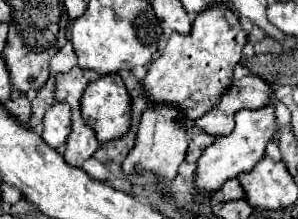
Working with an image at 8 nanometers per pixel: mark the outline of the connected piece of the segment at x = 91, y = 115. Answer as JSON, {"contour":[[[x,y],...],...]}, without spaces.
{"contour":[[[110,73],[110,75],[104,75],[100,77],[98,81],[92,81],[84,95],[82,95],[82,117],[84,121],[94,129],[96,137],[100,143],[106,143],[106,141],[114,141],[114,139],[120,139],[128,133],[130,129],[130,123],[132,123],[132,109],[130,109],[130,95],[126,91],[126,85],[124,81],[120,79],[118,73]]]}

